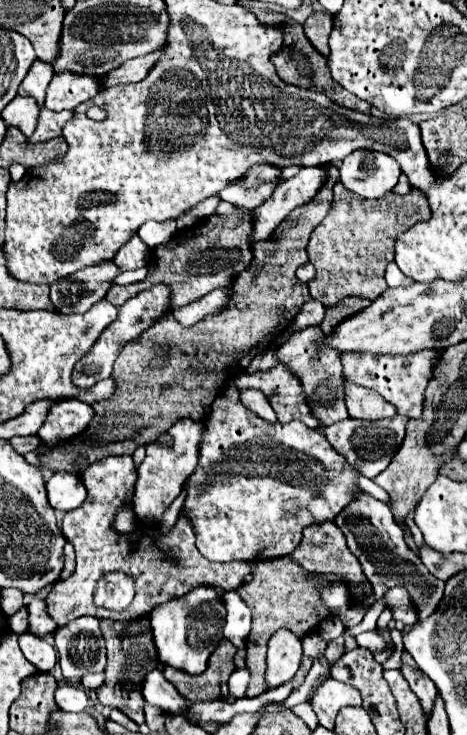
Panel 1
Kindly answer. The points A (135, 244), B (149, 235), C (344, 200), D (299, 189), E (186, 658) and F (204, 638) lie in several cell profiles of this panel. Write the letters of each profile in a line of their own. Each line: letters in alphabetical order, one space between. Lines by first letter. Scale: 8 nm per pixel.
A
B
C
D
E F

